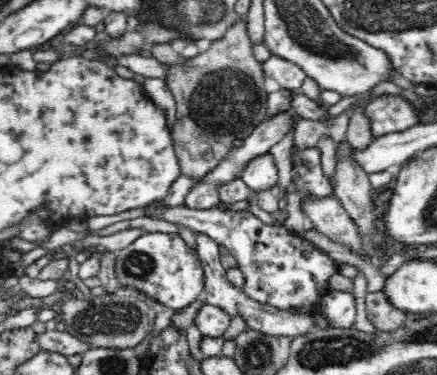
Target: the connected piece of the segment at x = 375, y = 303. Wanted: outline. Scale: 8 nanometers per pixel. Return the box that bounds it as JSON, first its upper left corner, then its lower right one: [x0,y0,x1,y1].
[366,292,409,332]

